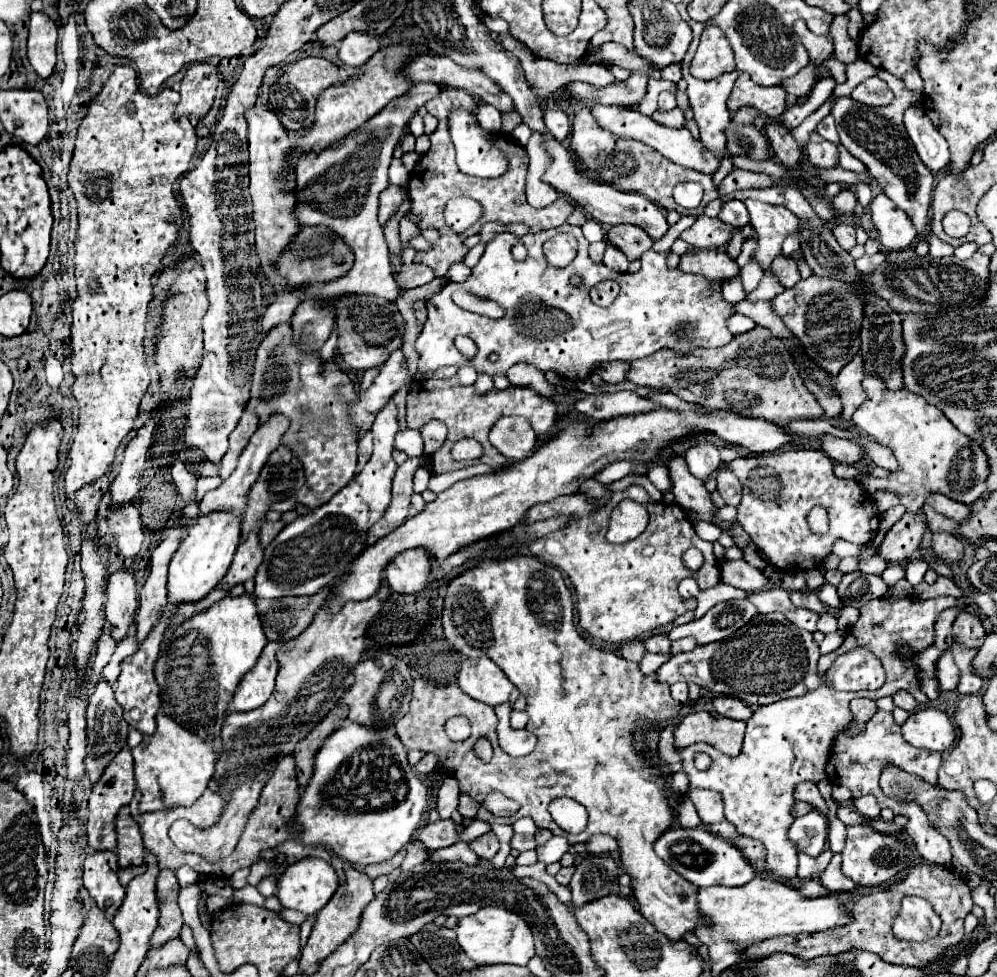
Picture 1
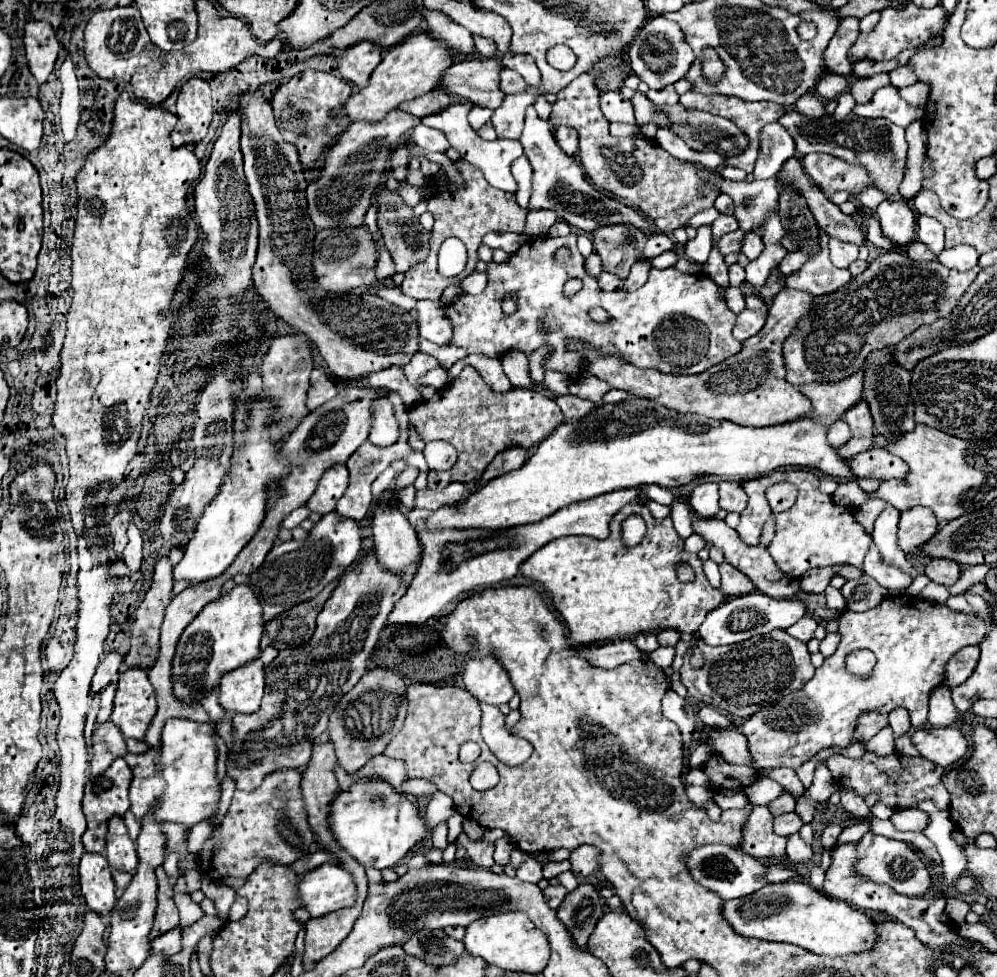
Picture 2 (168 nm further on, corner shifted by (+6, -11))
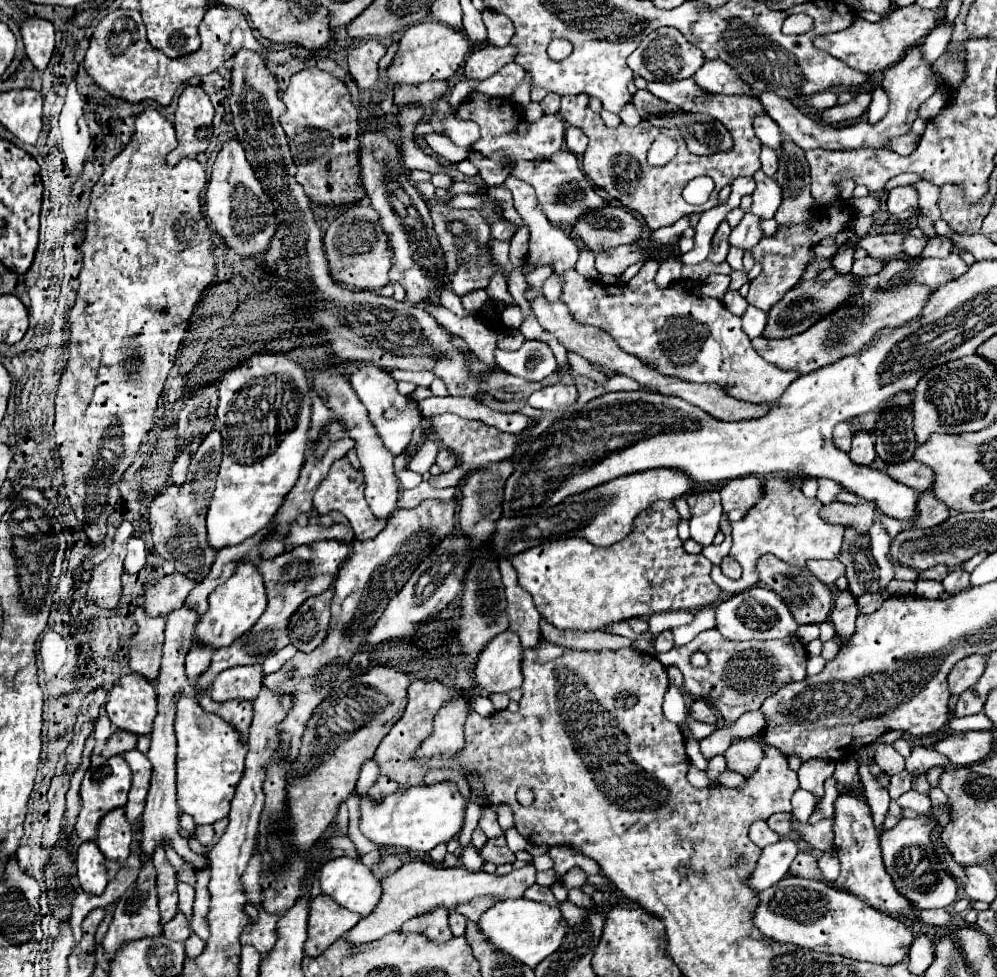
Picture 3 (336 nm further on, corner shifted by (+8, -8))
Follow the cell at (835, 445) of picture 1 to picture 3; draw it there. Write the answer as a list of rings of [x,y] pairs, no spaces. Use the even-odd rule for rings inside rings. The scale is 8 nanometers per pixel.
[[[906,461],[906,463],[898,463],[898,465],[886,465],[886,463],[878,463],[880,469],[884,469],[892,479],[920,491],[920,493],[926,493],[932,483],[934,483],[934,471],[924,465],[924,463],[918,463],[918,461]]]

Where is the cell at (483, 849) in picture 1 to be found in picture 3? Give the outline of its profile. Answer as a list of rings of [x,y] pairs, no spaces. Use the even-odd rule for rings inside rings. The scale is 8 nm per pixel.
[[[504,835],[490,839],[490,841],[484,845],[484,849],[480,851],[480,855],[482,855],[484,861],[490,861],[490,863],[494,863],[494,865],[514,863],[514,861],[516,861],[514,853],[512,853],[512,851],[508,849],[508,845],[506,845],[506,837],[504,837]]]

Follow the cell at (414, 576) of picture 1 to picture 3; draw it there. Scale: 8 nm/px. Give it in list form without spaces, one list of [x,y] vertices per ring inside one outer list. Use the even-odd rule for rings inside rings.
[[[328,369],[316,371],[312,375],[312,385],[314,385],[314,391],[318,393],[318,397],[324,401],[324,405],[332,411],[332,417],[336,421],[344,423],[344,429],[356,441],[356,451],[358,451],[358,459],[360,459],[360,465],[364,471],[364,481],[366,481],[366,501],[368,501],[372,513],[380,519],[388,519],[394,511],[394,505],[396,505],[398,493],[400,493],[400,485],[394,475],[394,455],[384,447],[382,439],[376,435],[376,429],[372,427],[372,421],[368,419],[366,407],[360,403],[358,395],[352,391],[352,385],[348,383],[348,379],[342,373],[328,371]]]

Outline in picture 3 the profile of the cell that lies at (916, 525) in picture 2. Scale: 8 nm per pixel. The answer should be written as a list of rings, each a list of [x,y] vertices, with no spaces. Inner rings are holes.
[[[922,493],[918,499],[918,519],[914,527],[936,527],[950,517],[950,509],[944,507],[932,493]]]

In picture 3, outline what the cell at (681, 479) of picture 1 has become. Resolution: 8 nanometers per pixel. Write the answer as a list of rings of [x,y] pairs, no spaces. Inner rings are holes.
[[[764,555],[758,561],[758,573],[760,573],[760,583],[768,589],[772,589],[776,595],[780,595],[780,599],[790,607],[792,605],[792,615],[798,621],[798,625],[808,625],[808,623],[824,623],[828,621],[830,613],[832,613],[832,589],[824,583],[820,583],[820,579],[816,579],[806,567],[792,567],[780,559],[776,559],[774,555]]]

